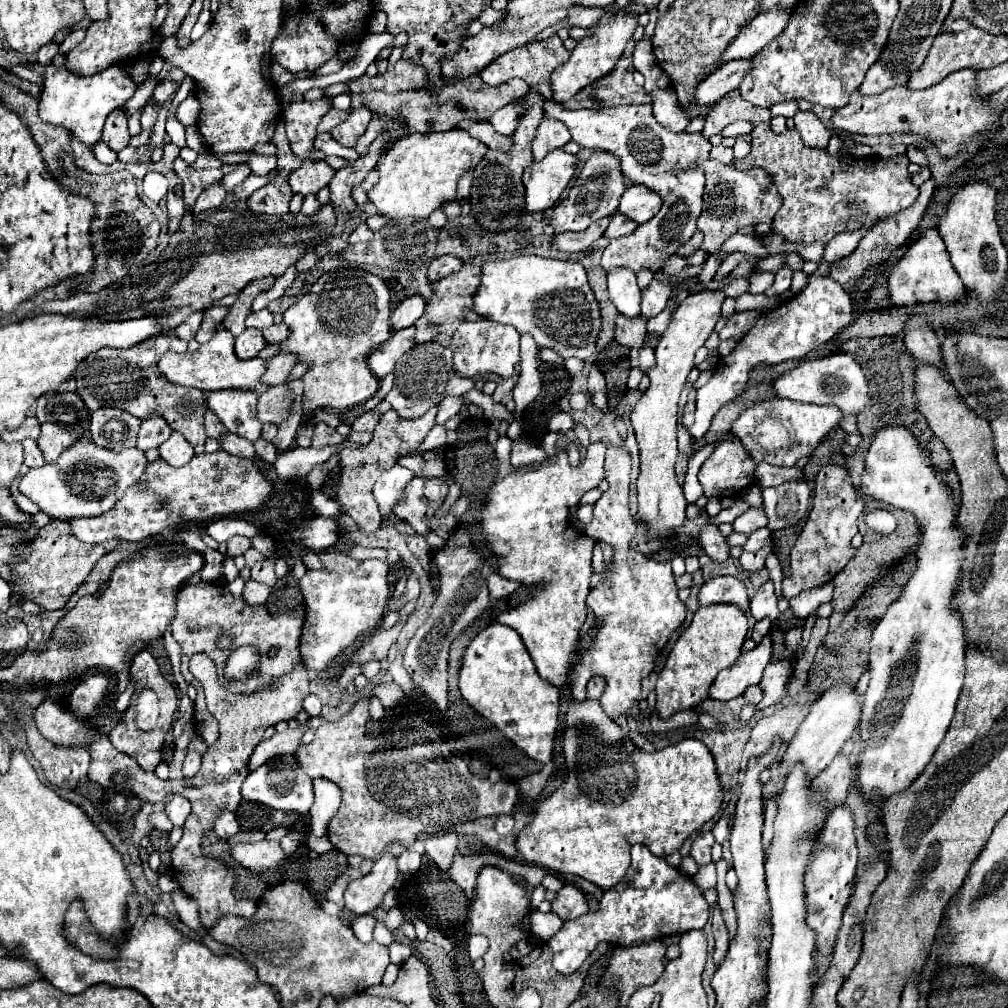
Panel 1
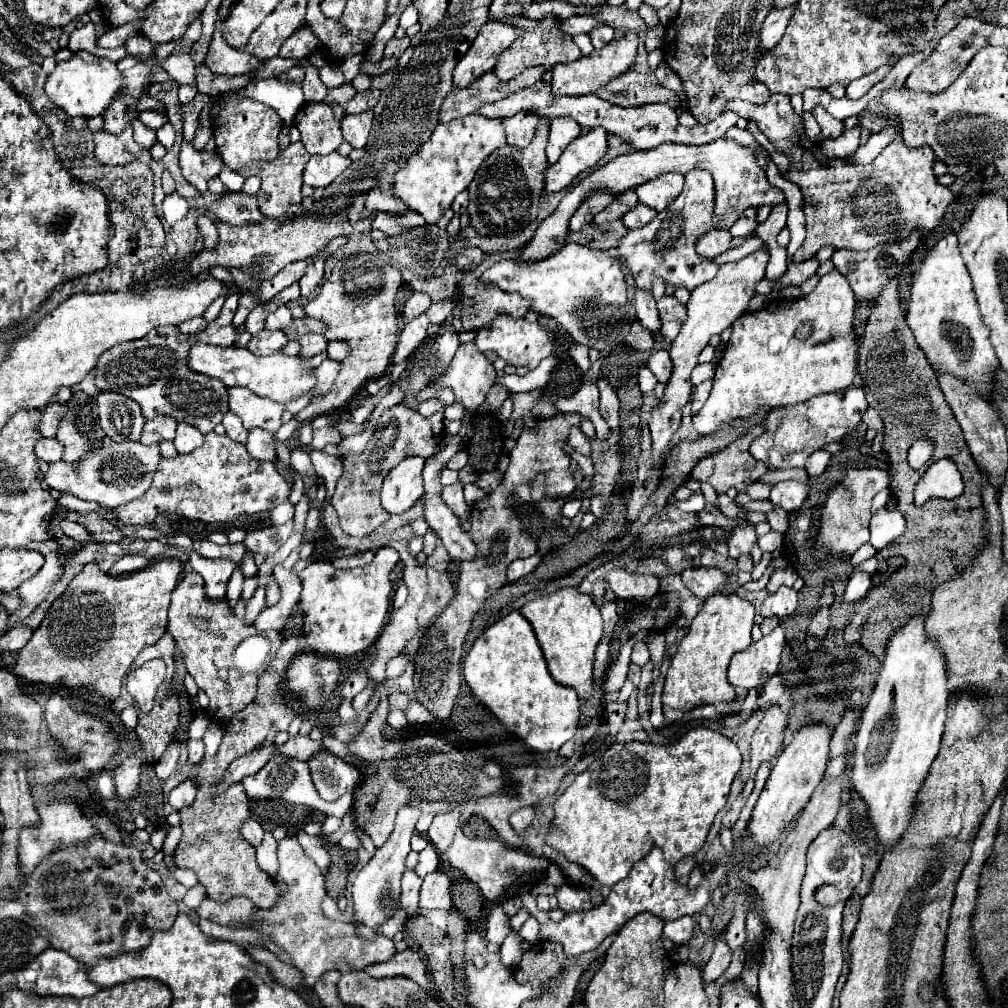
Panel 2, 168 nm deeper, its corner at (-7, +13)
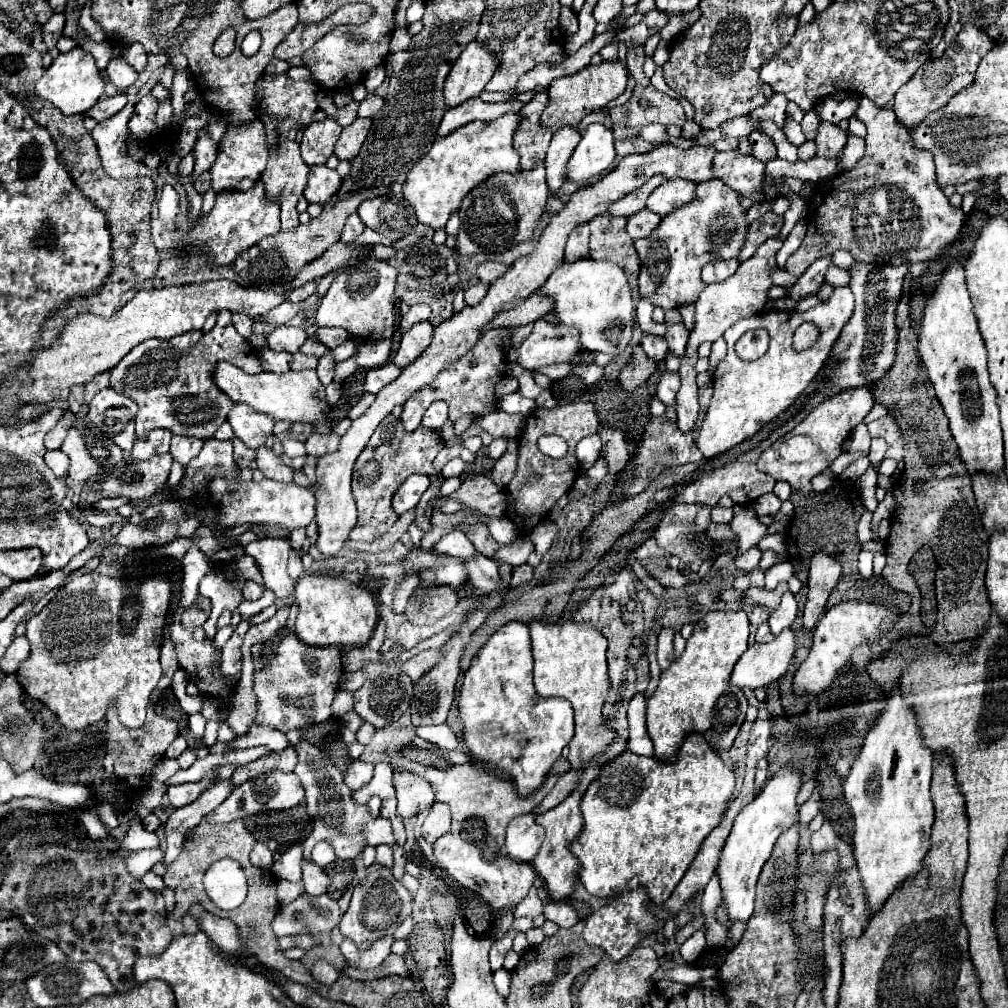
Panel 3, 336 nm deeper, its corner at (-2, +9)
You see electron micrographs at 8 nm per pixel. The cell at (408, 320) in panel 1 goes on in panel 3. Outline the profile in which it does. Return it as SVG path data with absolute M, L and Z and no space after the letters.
M416 304L416 306L412 306L412 308L408 310L408 314L402 316L400 328L402 328L402 332L408 332L414 324L424 322L424 320L428 320L428 318L430 318L430 308L428 308L426 304Z

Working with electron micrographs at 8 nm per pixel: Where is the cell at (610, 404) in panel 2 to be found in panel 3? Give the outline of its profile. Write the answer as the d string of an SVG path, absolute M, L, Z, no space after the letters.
M600 428L600 438L602 438L602 458L608 464L608 474L620 474L628 460L628 444L622 438L622 434L618 434L618 430L602 430Z

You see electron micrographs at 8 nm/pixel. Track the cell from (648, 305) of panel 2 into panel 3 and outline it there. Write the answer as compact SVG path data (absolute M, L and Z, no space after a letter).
M644 334L642 336L642 348L646 352L648 358L652 358L654 362L662 362L668 356L668 346L664 338L658 338L654 334Z

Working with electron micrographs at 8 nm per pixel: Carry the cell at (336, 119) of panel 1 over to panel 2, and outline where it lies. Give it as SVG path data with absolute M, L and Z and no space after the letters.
M365 90L365 92L357 92L347 104L345 104L345 114L359 114L365 110L371 110L379 100L379 90Z

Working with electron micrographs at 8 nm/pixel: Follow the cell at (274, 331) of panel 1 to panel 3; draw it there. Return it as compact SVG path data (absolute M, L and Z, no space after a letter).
M318 328L316 334L314 334L314 338L318 338L320 342L324 342L332 350L332 348L344 344L350 338L350 334L346 334L342 328Z

